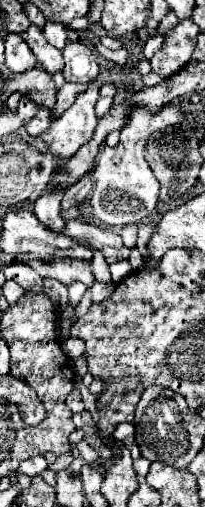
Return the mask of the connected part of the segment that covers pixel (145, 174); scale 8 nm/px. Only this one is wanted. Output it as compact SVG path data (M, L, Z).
M131 106L129 116L127 116L127 126L121 130L119 144L115 148L103 146L101 152L97 154L95 168L89 172L93 178L89 208L97 220L111 226L125 226L125 224L141 222L155 210L159 202L159 182L143 158L145 144L153 132L173 126L181 122L183 118L185 116L177 108L175 110L161 108L159 112L153 114L145 106Z

